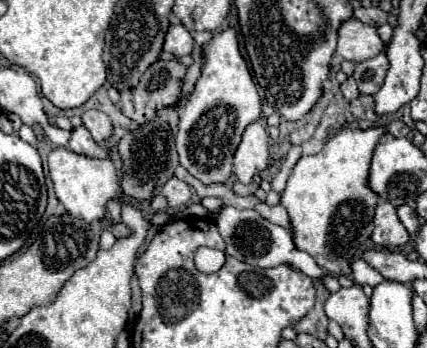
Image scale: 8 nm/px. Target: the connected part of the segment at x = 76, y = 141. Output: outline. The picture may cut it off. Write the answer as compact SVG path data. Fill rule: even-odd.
M81 125L81 127L73 127L71 129L71 137L69 137L69 149L87 157L107 157L107 149L99 147L93 139L91 133Z

